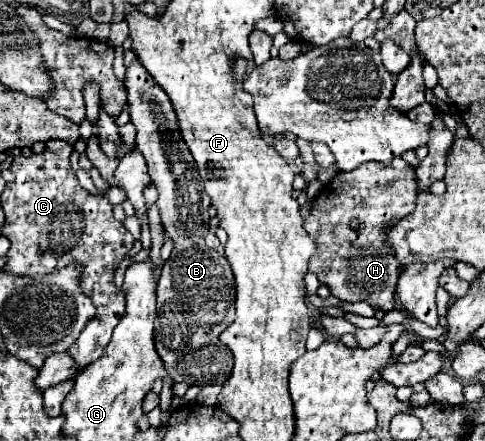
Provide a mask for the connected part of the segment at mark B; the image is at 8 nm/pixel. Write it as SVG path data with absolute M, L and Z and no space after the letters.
M134 59L126 67L126 91L128 91L128 111L132 117L132 123L138 129L136 135L136 147L142 151L146 163L148 163L148 173L152 177L152 183L158 189L158 207L160 207L160 217L164 231L172 237L174 241L174 251L172 257L164 263L162 275L158 279L158 311L156 311L156 321L154 321L154 345L164 361L164 367L168 375L172 377L174 383L188 383L188 385L222 385L230 373L232 373L232 353L230 349L220 343L218 335L230 325L234 319L234 297L236 297L236 285L234 285L234 275L224 257L220 257L214 249L210 249L204 243L204 235L208 233L210 225L210 197L202 189L202 179L198 177L198 167L194 165L194 159L190 157L190 151L186 149L186 143L182 141L176 113L172 109L172 103L168 95L162 91L162 87L142 69L142 63Z

